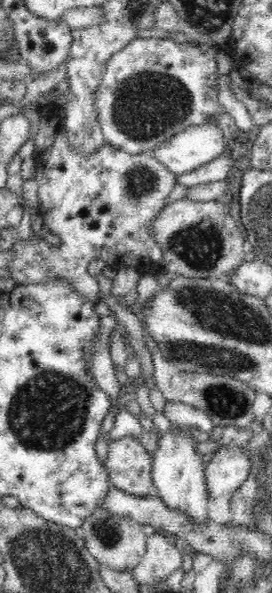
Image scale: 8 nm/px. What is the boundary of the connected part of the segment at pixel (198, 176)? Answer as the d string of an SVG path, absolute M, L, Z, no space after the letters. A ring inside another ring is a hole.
M225 152L217 159L198 167L191 173L177 175L177 183L193 187L199 184L225 180L227 175L231 173L231 169L233 169L233 159L231 159L229 152Z

